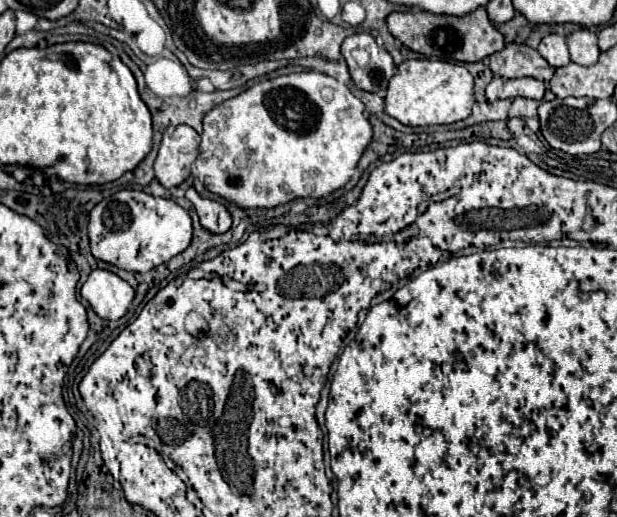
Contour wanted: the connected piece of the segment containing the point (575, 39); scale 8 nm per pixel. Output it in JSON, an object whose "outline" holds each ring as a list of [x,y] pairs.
{"outline":[[[577,29],[567,37],[567,47],[571,61],[577,65],[595,65],[599,59],[599,45],[597,33],[589,29]]]}

